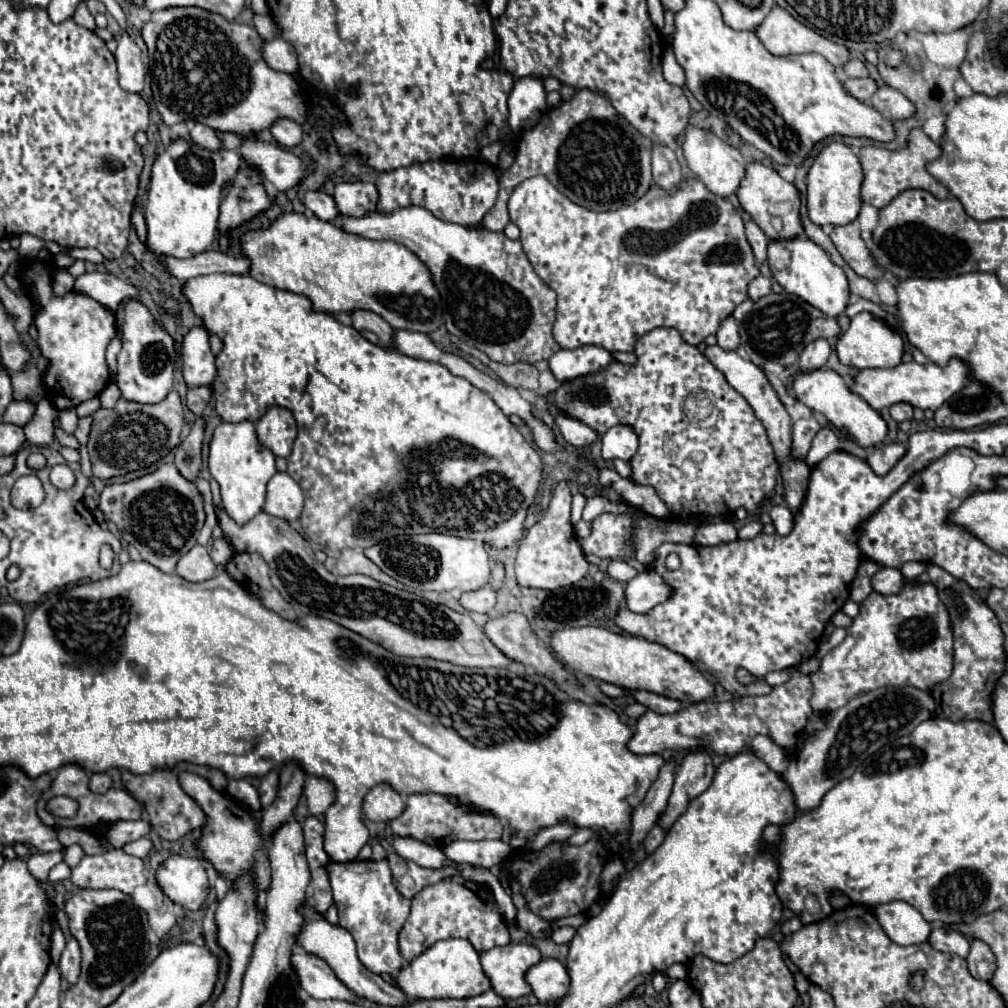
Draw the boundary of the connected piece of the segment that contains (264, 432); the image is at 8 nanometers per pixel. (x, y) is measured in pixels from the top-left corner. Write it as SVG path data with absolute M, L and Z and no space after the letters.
M282 406L268 408L268 412L258 420L256 432L262 446L270 448L274 456L282 456L282 458L290 456L294 438L298 434L292 412Z

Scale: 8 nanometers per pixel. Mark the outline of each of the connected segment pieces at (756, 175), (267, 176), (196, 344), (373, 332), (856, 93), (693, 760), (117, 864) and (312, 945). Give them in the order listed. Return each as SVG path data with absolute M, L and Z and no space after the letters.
M748 164L746 176L738 188L738 200L742 208L752 216L752 220L764 230L770 240L794 240L804 234L800 222L800 192L798 188L784 180L774 168L766 168L764 164Z
M246 140L242 146L240 146L240 152L242 152L242 160L244 164L248 166L254 166L258 168L262 174L264 174L264 185L268 196L274 199L274 194L279 191L290 190L294 186L298 186L300 182L304 182L308 178L308 166L304 164L304 160L296 154L292 154L290 150L284 150L276 144L266 144L262 140Z
M200 326L190 328L190 332L184 336L182 346L182 374L188 384L188 388L212 384L216 378L216 366L214 366L214 354L210 350L208 332Z
M356 310L350 314L352 316L352 326L370 342L374 342L376 346L382 346L384 350L394 350L394 346L390 346L390 330L392 326L380 318L374 312L366 312L366 310Z
M848 78L848 80L844 80L844 88L848 90L848 94L852 94L854 98L858 98L864 104L870 104L872 94L878 90L878 86L872 78Z
M706 748L688 752L676 772L672 796L668 800L668 808L660 816L660 826L668 830L674 824L674 820L688 808L688 802L710 786L712 778L714 778L714 764Z
M110 850L100 856L84 856L80 860L80 864L72 870L72 882L78 888L84 888L84 886L88 886L88 888L116 888L120 892L132 894L136 886L146 882L144 862L136 856L122 852L122 850Z
M308 902L298 912L302 914L302 920L304 920L302 930L298 932L298 946L304 948L308 954L322 958L334 970L334 974L338 974L338 978L342 978L342 982L346 982L346 986L350 986L350 990L354 990L354 994L358 998L364 998L364 1000L380 1004L380 1006L406 1006L406 1002L410 1002L410 998L406 998L406 994L402 994L402 990L398 990L398 986L394 986L392 982L386 982L378 974L372 974L370 970L366 970L362 966L362 962L358 962L356 944L348 930L342 930L340 924L330 924L326 920L326 916L316 912L316 908Z

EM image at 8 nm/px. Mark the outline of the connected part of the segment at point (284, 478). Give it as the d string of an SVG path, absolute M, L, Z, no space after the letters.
M276 472L268 482L264 512L284 520L296 520L302 512L302 504L304 498L298 482L294 482L288 472Z

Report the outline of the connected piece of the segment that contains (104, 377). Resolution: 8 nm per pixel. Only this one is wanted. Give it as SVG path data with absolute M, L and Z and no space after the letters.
M22 260L18 270L22 286L30 288L30 296L34 296L34 302L40 308L34 316L34 322L38 328L40 350L50 360L50 366L44 376L48 398L58 410L66 410L98 396L110 380L104 352L108 342L116 334L114 314L92 298L78 292L70 292L64 298L56 298L48 282L48 274L52 274L52 262Z

